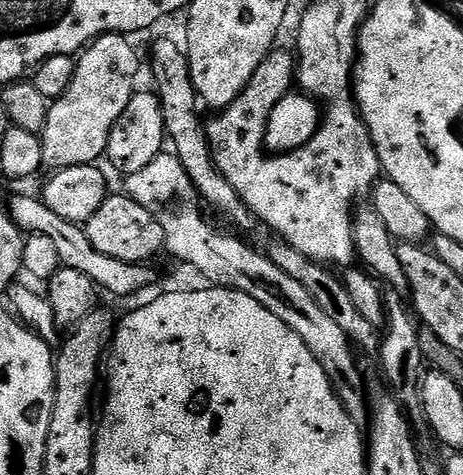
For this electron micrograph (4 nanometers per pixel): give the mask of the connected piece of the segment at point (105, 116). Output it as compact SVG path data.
M106 33L96 38L77 54L72 83L64 95L50 101L48 119L42 132L42 164L47 170L57 171L101 162L106 156L108 135L124 107L136 92L138 81L138 53L129 36Z

